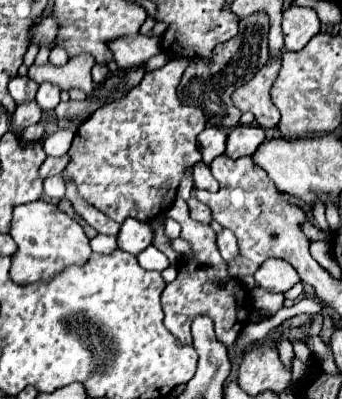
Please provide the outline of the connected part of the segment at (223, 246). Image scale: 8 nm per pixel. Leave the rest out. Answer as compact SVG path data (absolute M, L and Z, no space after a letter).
M222 229L222 233L218 233L218 249L226 261L236 259L238 257L238 243L236 243L234 233L230 233L228 229Z

